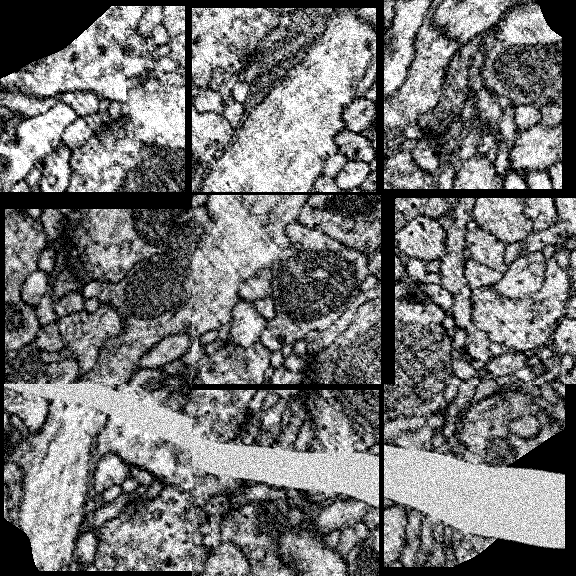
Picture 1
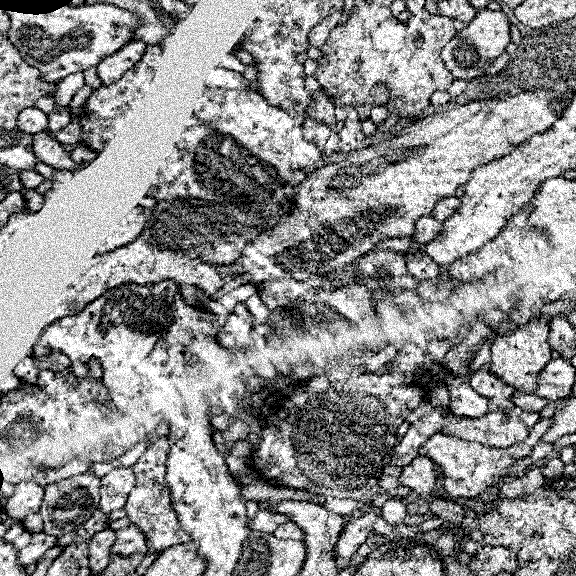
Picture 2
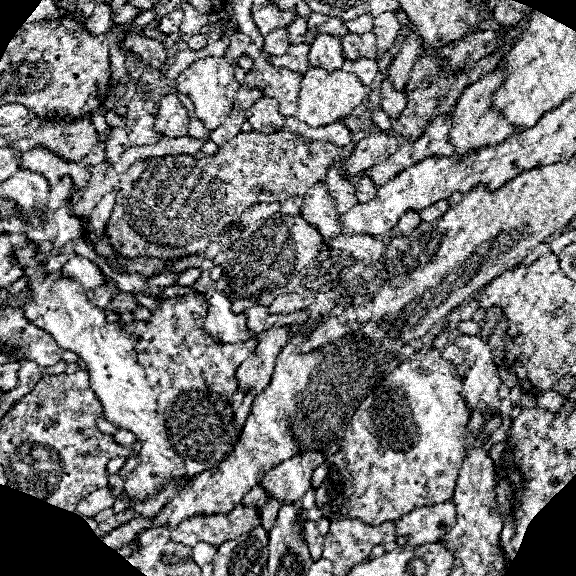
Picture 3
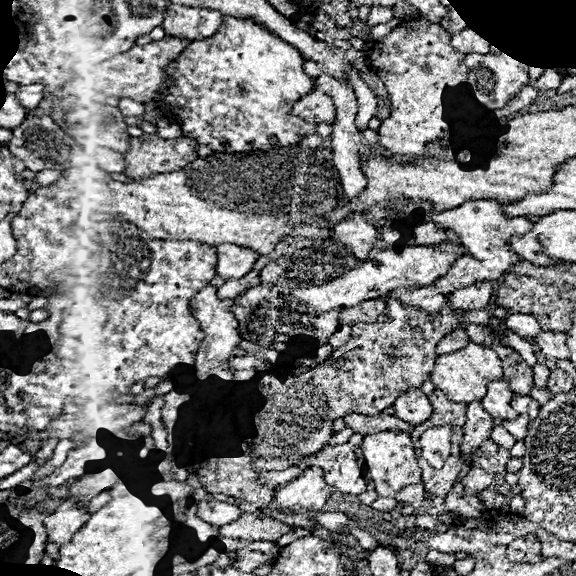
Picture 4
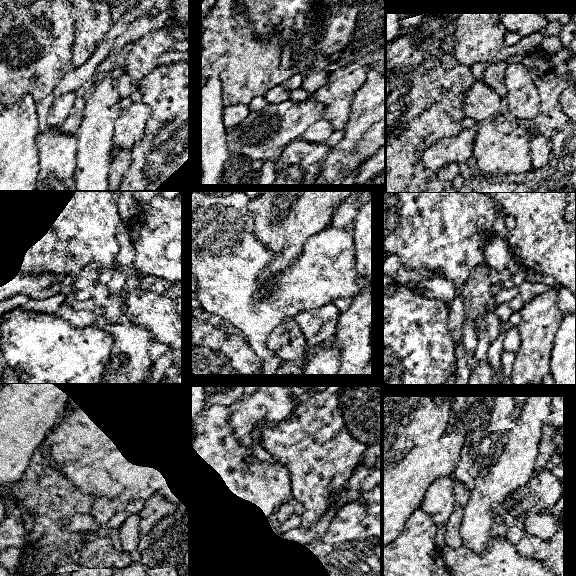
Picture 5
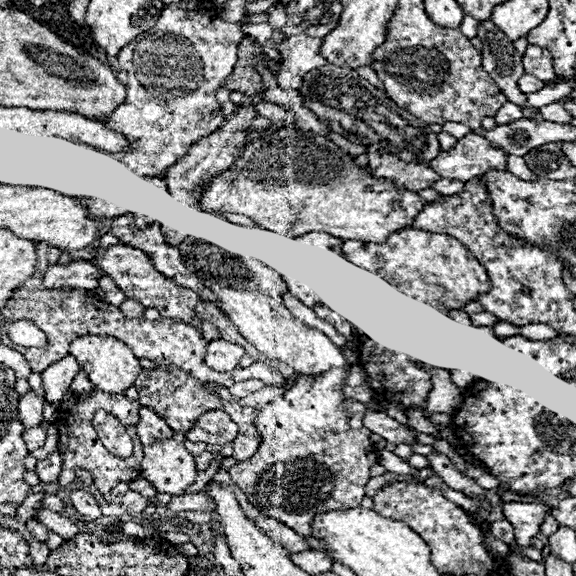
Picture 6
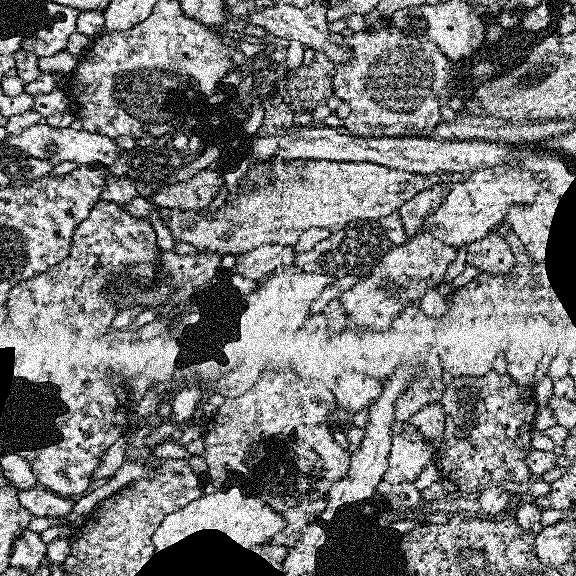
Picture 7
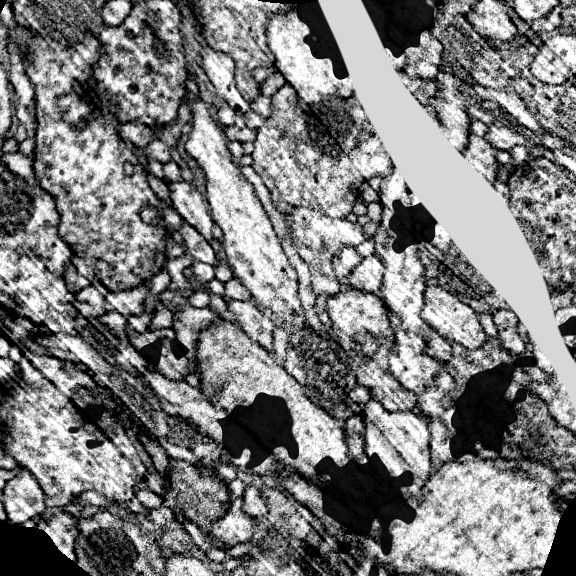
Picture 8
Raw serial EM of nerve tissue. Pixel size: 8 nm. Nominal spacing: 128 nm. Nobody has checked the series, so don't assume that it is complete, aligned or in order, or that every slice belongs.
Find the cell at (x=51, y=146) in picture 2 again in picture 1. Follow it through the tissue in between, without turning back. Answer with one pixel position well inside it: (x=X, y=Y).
(x=70, y=303)

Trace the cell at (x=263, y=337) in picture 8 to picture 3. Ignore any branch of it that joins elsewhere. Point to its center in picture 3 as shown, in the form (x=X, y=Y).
(x=256, y=372)

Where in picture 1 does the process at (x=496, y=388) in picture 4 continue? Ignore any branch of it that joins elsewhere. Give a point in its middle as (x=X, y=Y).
(x=541, y=208)

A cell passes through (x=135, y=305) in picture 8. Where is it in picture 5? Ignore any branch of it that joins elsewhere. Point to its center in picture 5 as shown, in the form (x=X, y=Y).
(x=321, y=132)

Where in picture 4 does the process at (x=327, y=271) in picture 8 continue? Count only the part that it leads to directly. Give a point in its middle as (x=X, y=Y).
(x=361, y=424)

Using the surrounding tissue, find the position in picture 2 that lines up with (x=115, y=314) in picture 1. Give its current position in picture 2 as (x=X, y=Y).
(x=133, y=228)

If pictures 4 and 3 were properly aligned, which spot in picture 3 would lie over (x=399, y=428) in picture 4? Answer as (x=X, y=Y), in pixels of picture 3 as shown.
(x=238, y=112)

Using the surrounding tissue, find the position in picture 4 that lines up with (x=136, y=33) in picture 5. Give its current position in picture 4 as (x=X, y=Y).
(x=324, y=534)

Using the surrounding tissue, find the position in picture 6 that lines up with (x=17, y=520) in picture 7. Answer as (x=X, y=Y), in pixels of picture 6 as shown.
(x=567, y=528)

